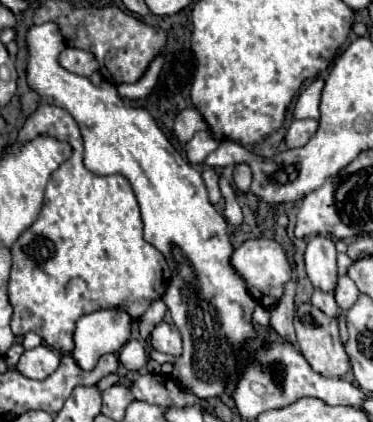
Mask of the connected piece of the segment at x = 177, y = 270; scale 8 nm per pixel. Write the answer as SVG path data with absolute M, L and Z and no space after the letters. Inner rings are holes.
M45 22L41 26L33 26L27 32L29 44L29 64L27 64L27 82L41 96L43 102L65 108L79 124L83 144L85 144L85 166L99 176L105 174L123 174L137 196L141 218L143 218L143 234L145 240L155 246L167 260L171 268L171 282L163 296L163 302L169 308L169 314L181 332L183 338L183 354L173 364L173 380L193 392L199 398L217 398L221 396L229 384L235 384L239 378L237 370L237 352L241 346L253 338L257 338L257 330L253 326L253 312L257 302L249 296L249 288L245 288L245 280L233 272L233 264L229 264L229 256L233 254L233 244L229 240L225 218L211 206L207 200L207 188L203 184L201 172L191 166L167 140L167 136L159 130L155 120L147 110L127 108L119 98L113 84L103 82L101 86L93 86L89 78L67 72L59 66L57 56L65 48L65 40L55 22Z

